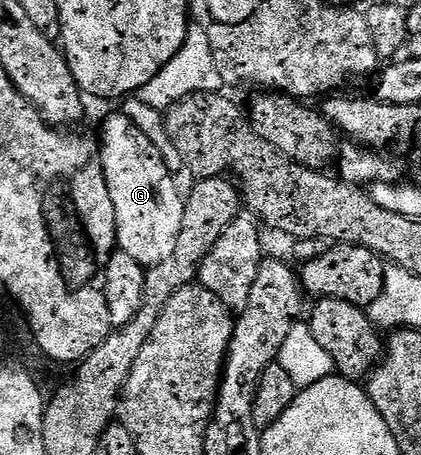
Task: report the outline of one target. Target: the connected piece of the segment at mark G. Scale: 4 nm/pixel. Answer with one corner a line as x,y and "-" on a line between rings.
116,111
105,119
98,140
106,187
110,187
110,199
114,203
118,248
145,267
170,259
176,240
184,229
185,198
182,193
180,197
177,178
168,172
158,147
146,139
144,132
123,111

